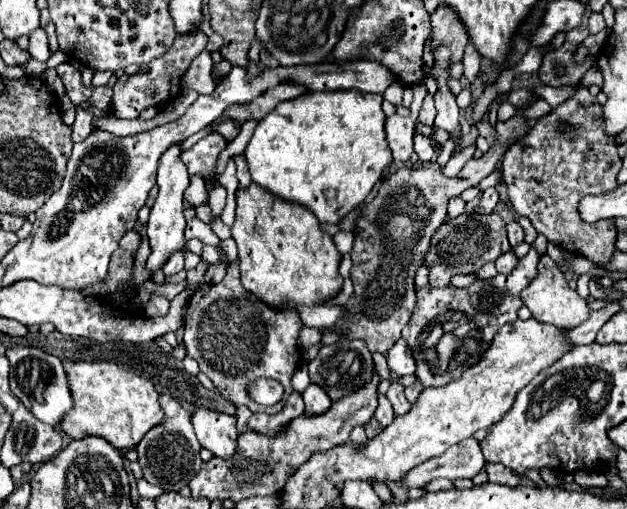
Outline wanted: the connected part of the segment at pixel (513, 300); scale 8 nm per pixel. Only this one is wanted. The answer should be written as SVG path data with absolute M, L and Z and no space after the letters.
M532 247L510 275L496 275L490 279L492 285L486 285L486 279L478 279L474 285L464 289L452 285L432 289L428 285L416 291L418 303L412 319L402 329L402 337L416 357L416 377L424 387L430 387L430 377L462 377L466 369L484 357L484 351L490 349L500 327L518 321L518 309L524 305L520 291L534 281L538 261L540 255Z

